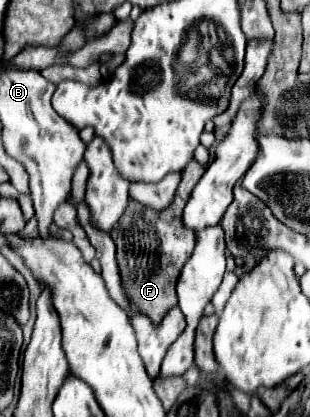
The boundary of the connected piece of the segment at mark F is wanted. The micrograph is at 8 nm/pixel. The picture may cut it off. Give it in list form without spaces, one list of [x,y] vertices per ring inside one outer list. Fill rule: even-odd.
[[[195,160],[187,164],[181,172],[181,182],[177,186],[175,198],[165,210],[153,210],[135,200],[129,200],[127,212],[123,212],[119,224],[115,224],[115,228],[109,232],[117,248],[117,266],[125,296],[133,312],[145,314],[147,318],[151,318],[153,324],[159,324],[163,316],[175,306],[177,278],[195,246],[195,234],[191,230],[185,230],[183,226],[183,208],[203,172],[205,166],[197,164]]]

